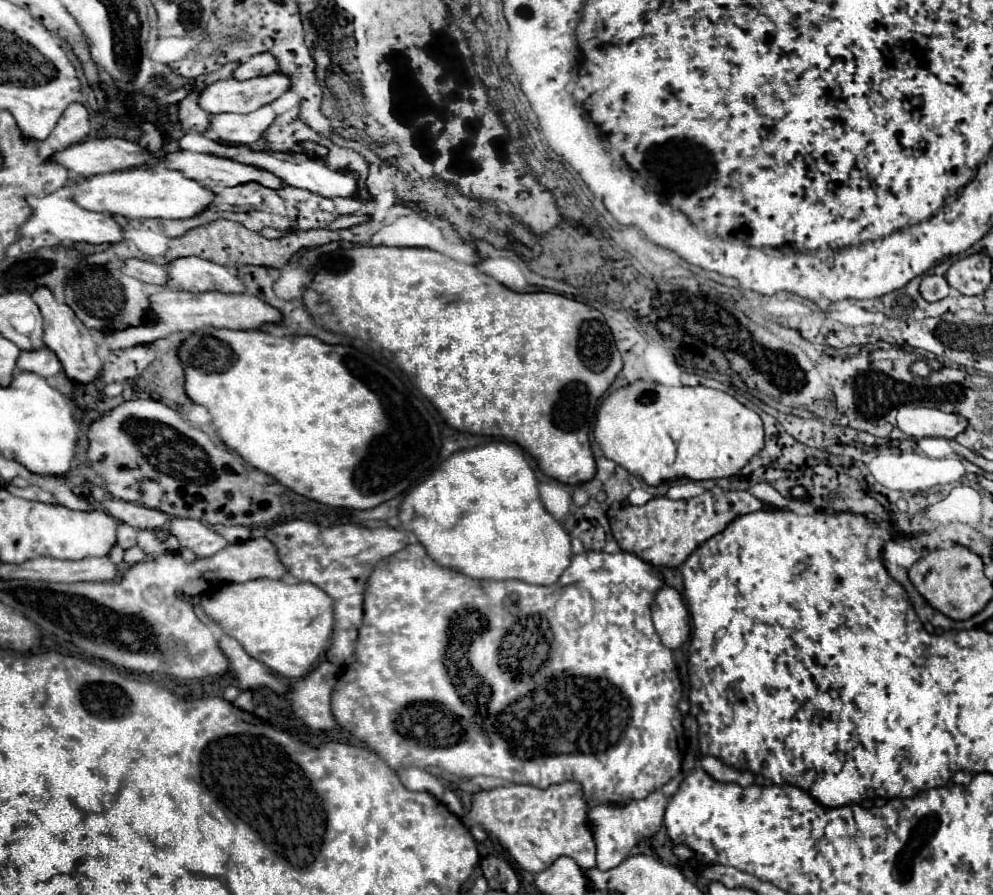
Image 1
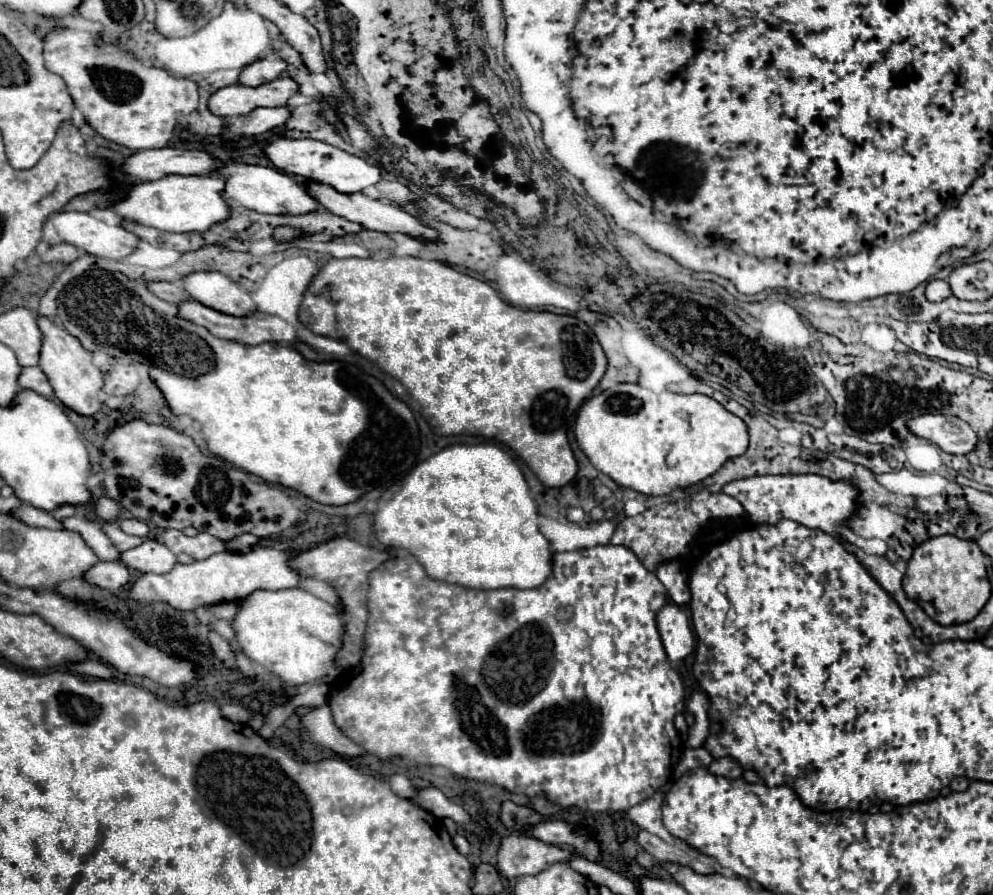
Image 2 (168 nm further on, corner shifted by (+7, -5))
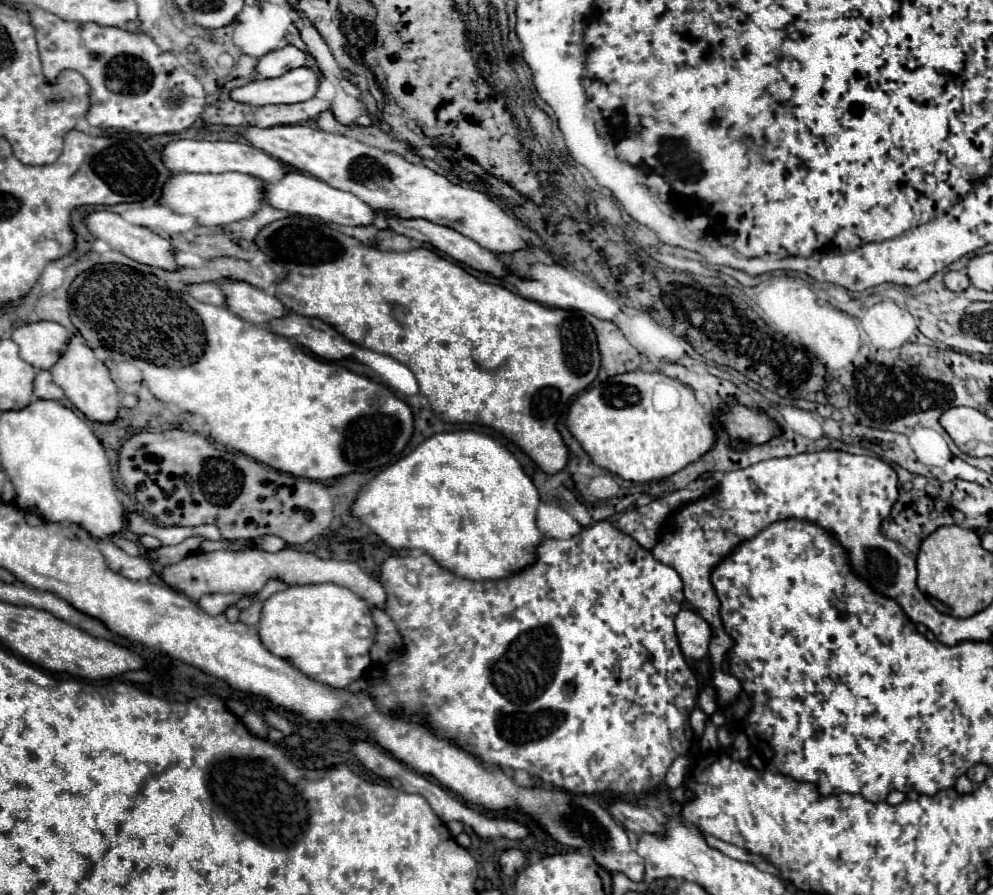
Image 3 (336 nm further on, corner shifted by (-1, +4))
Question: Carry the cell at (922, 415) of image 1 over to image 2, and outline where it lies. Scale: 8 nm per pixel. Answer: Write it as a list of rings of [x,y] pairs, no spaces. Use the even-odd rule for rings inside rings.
[[[922,414],[906,422],[906,428],[920,438],[938,444],[944,452],[964,456],[976,446],[976,434],[972,428],[956,416]]]

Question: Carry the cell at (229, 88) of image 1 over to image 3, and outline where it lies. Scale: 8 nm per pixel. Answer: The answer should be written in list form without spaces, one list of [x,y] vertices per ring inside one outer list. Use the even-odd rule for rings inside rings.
[[[290,69],[276,79],[256,79],[232,91],[232,99],[248,105],[278,105],[300,103],[314,97],[318,89],[318,75],[312,69]]]

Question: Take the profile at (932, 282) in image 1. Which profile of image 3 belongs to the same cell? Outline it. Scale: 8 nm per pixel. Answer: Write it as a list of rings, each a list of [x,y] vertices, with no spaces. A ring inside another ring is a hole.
[[[946,271],[944,275],[944,281],[946,281],[946,287],[960,293],[960,291],[966,291],[970,287],[970,277],[962,271]]]

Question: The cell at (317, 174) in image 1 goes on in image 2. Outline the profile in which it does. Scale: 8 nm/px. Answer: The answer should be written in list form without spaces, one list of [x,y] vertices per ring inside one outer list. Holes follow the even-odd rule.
[[[308,180],[304,184],[306,192],[320,204],[324,206],[326,210],[330,210],[332,214],[338,214],[350,222],[358,222],[362,224],[364,228],[368,230],[378,230],[378,232],[400,232],[400,234],[406,234],[406,236],[412,236],[412,238],[424,238],[424,240],[434,240],[438,234],[436,230],[432,228],[426,228],[422,226],[414,216],[410,216],[408,212],[404,212],[402,208],[394,206],[394,204],[388,204],[388,202],[382,202],[382,200],[374,200],[370,196],[366,196],[363,192],[354,192],[354,194],[342,194],[338,190],[334,190],[332,186],[328,184],[322,184],[322,182],[314,182],[314,180]]]

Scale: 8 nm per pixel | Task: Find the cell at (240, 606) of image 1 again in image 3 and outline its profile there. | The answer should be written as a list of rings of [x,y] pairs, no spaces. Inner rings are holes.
[[[334,583],[296,585],[274,593],[264,601],[258,633],[270,653],[334,689],[348,687],[372,667],[370,647],[376,637],[372,609],[354,591]]]

